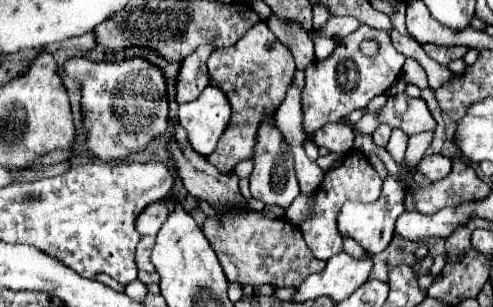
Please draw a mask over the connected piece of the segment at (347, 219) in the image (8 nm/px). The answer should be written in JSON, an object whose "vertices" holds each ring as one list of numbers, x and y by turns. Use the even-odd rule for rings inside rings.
{"vertices":[[387,175,385,181,383,181,381,197,377,201,373,201,373,203,351,203,349,201,349,203,343,205,343,209,337,217,341,235,353,237,369,253,381,253,395,235,397,217,405,211,405,195,407,195,407,185,403,181]]}

